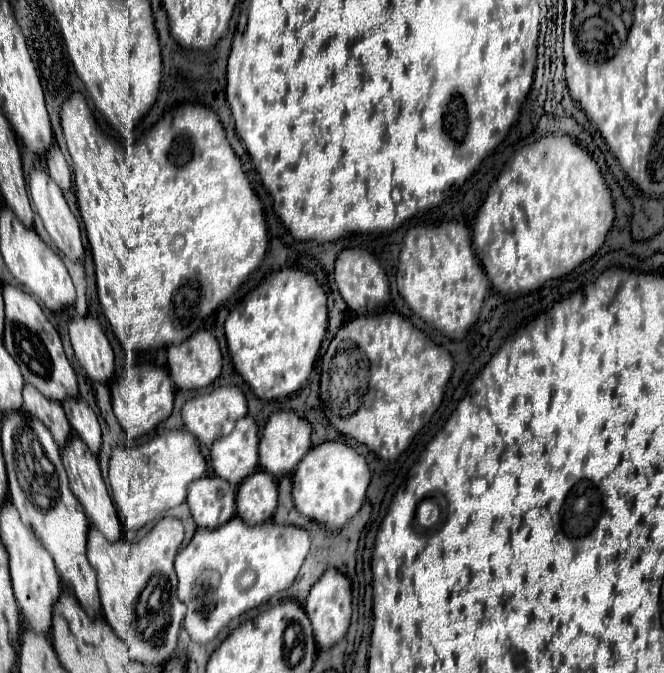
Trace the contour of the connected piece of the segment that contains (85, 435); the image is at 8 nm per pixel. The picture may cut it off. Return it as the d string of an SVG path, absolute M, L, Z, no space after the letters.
M66 398L62 406L74 434L78 434L94 454L98 454L102 436L100 436L100 424L96 412L82 398Z

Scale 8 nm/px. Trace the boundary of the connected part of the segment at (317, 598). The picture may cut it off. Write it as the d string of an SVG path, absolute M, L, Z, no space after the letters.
M328 568L322 578L312 586L308 600L306 600L306 614L314 628L314 638L318 648L330 648L336 642L340 642L348 630L350 616L352 616L352 592L350 592L350 580L338 572L336 568Z

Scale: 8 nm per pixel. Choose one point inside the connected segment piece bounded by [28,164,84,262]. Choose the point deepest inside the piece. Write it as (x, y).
(62, 226)

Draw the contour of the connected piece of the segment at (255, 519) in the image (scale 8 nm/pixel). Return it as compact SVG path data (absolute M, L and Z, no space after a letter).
M256 470L248 476L236 492L236 514L246 524L260 524L272 518L276 508L278 488L270 474Z

